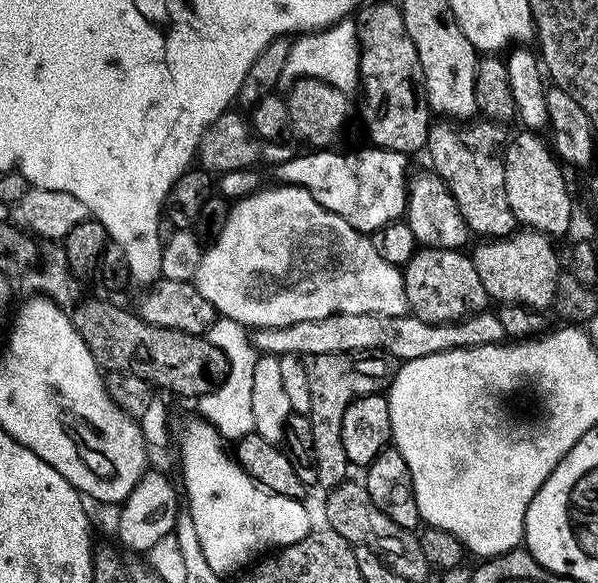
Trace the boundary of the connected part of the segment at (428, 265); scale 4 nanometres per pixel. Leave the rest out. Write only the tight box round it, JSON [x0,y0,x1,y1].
[403,249,488,322]

